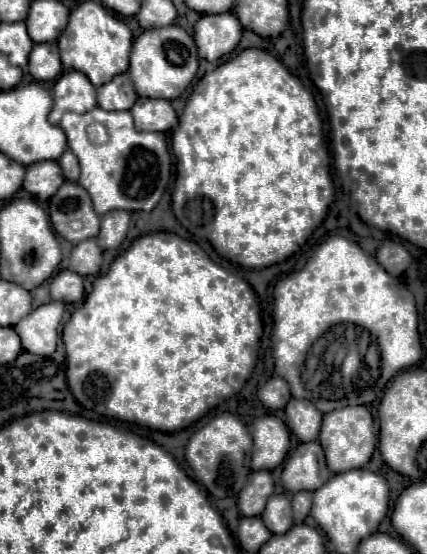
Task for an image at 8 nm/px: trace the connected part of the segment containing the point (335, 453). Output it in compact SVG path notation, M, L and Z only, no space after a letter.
M346 406L346 408L324 414L324 422L320 430L320 444L326 452L326 464L332 472L364 468L376 448L374 420L368 406Z

